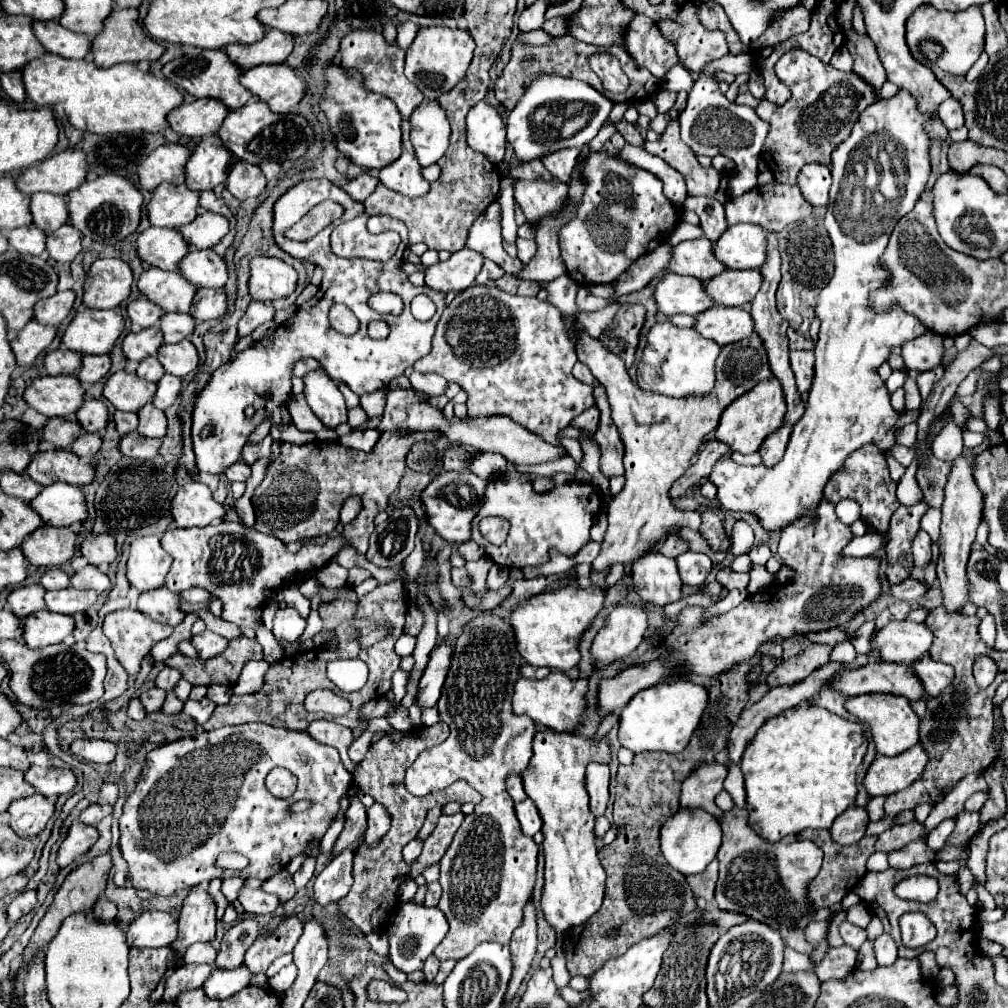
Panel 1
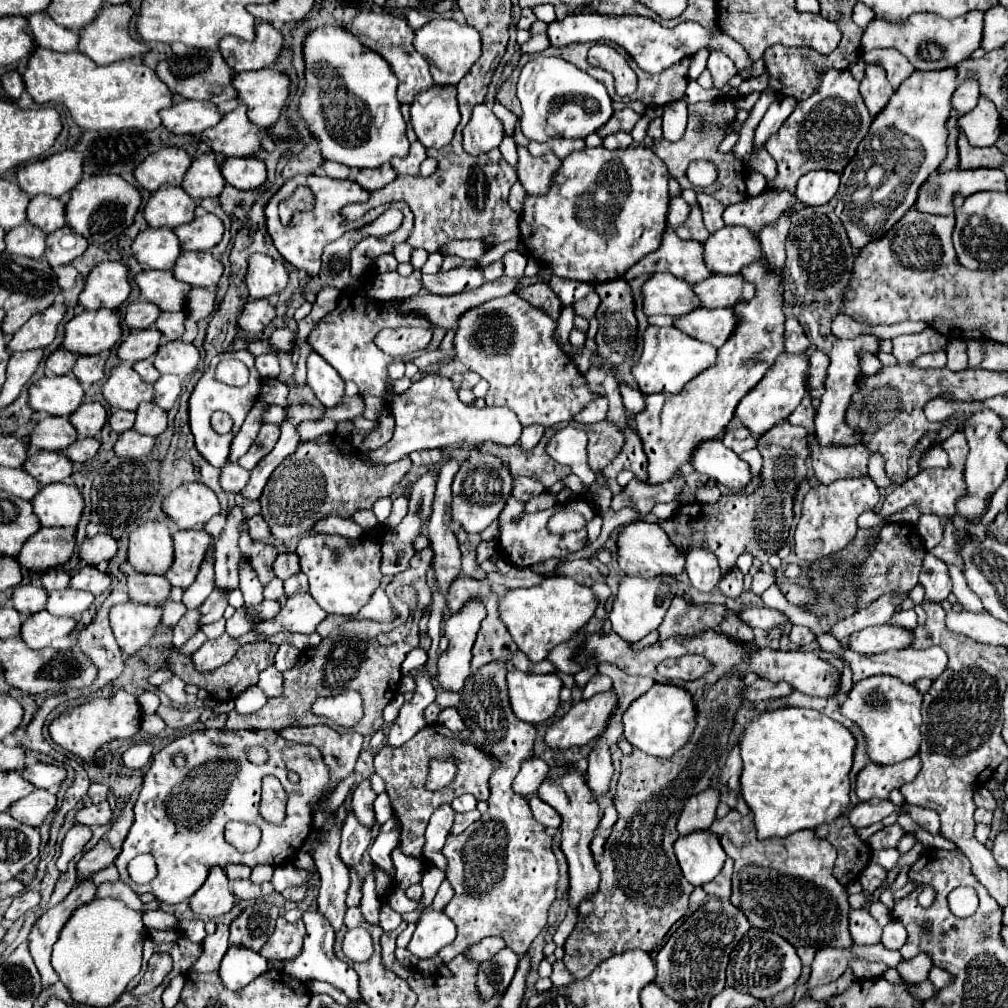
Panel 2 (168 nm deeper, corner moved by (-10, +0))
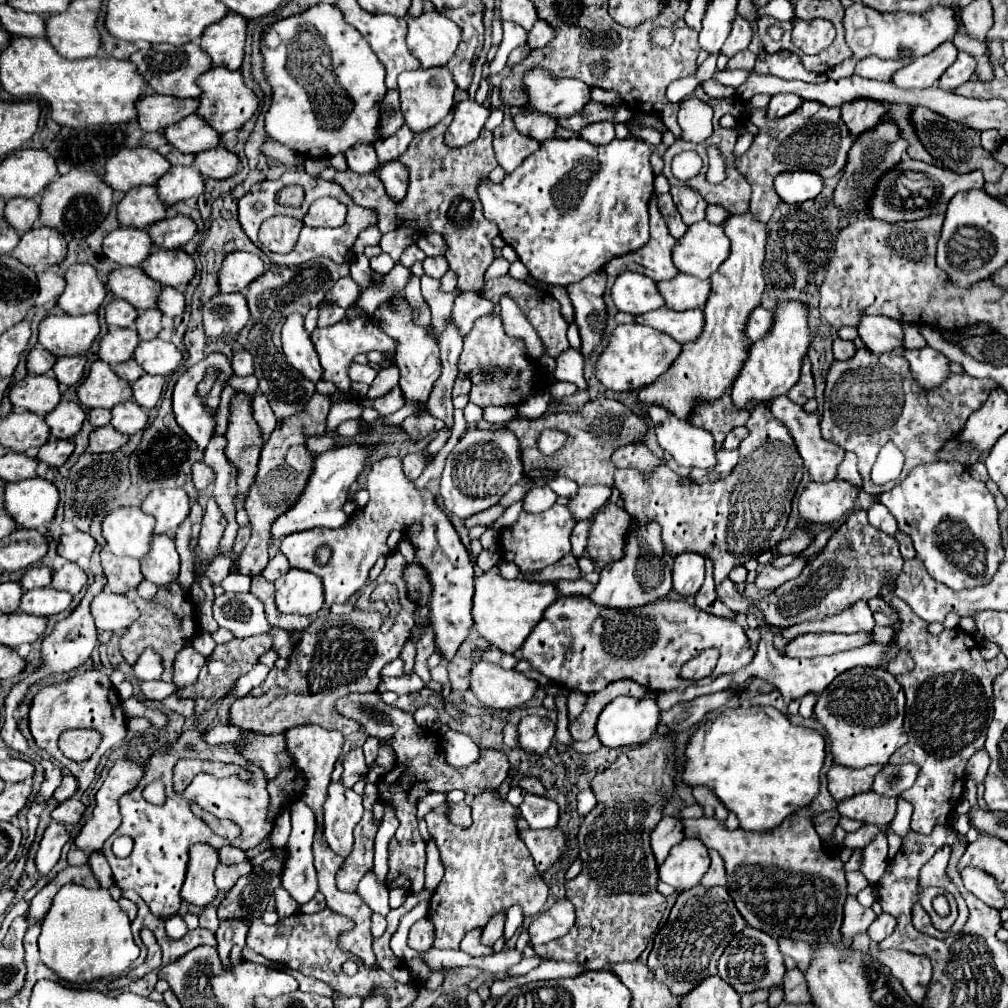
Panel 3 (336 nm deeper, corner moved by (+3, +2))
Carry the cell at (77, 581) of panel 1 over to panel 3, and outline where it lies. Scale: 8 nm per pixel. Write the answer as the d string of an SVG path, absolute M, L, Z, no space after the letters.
M65 563L59 571L53 573L51 587L61 589L61 591L69 591L69 593L75 595L75 593L79 593L83 589L85 583L87 583L85 571L81 571L77 563Z

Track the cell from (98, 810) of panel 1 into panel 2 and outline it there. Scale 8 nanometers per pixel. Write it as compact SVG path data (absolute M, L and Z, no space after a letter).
M102 801L102 803L96 803L96 805L84 805L82 809L76 811L76 823L82 823L82 825L88 825L88 827L94 827L94 825L106 825L110 819L112 819L112 811L110 811L110 805L108 801Z

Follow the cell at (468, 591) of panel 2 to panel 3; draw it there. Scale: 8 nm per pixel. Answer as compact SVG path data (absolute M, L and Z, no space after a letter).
M417 561L409 563L405 569L405 581L409 583L409 599L417 601L421 607L425 607L429 603L429 597L433 593L429 575L425 573L425 569L421 569L421 565Z

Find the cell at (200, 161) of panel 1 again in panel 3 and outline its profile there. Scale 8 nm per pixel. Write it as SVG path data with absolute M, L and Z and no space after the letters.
M171 167L157 183L157 193L161 201L167 205L175 205L177 201L185 201L191 197L199 197L205 189L201 173L191 167Z

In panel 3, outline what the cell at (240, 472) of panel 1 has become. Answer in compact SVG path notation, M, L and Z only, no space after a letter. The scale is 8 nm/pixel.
M199 461L197 465L193 465L193 481L195 481L197 491L203 491L205 487L209 487L215 481L215 471L207 467L203 461Z

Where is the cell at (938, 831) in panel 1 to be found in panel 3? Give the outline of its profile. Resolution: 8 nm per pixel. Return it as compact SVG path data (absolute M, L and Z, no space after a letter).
M867 791L867 793L841 801L837 805L837 811L849 819L861 819L865 823L887 827L897 813L897 799L881 797L873 791Z

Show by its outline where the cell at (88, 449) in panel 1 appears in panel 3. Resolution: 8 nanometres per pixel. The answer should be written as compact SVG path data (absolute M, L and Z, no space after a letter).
M51 439L47 441L41 451L39 451L39 461L51 465L51 467L61 467L67 463L67 459L73 455L75 451L75 443L65 439L65 441L57 441L57 439Z

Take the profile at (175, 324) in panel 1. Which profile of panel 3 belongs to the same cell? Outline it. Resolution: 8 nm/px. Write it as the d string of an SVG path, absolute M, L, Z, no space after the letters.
M149 309L137 317L135 325L137 325L137 333L141 341L149 341L157 337L157 333L161 331L161 317L163 313L159 309Z

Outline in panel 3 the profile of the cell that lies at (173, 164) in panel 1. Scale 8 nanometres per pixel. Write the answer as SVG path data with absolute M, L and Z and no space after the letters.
M135 147L121 149L105 165L105 183L115 191L127 193L139 185L157 185L157 181L171 169L171 163L155 149Z

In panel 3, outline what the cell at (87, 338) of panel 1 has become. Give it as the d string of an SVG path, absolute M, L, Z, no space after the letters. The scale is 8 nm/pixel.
M97 313L49 315L39 325L39 343L57 357L87 353L97 335Z

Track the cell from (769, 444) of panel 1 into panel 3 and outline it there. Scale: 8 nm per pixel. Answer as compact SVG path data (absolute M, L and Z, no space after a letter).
M769 403L757 405L751 411L745 427L749 429L749 435L741 441L739 463L733 469L733 473L725 479L681 485L679 475L673 473L667 465L661 465L649 479L643 479L633 469L615 471L615 487L619 489L625 501L627 513L631 517L641 517L641 521L657 521L661 525L661 539L663 539L665 551L669 551L673 557L683 552L707 555L713 561L715 583L721 583L723 579L727 579L729 571L735 565L749 561L751 555L753 559L757 559L761 553L765 553L767 549L771 551L781 541L781 533L791 513L791 499L803 475L803 461L801 461L801 455L797 453L795 441L789 429L785 429L785 425L781 425L781 421L773 417L773 413L769 411Z

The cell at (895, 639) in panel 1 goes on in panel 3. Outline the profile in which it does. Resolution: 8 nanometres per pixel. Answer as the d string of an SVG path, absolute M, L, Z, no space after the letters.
M805 633L795 637L791 643L787 643L785 653L789 657L817 657L817 655L831 655L847 649L861 647L871 641L869 633Z

